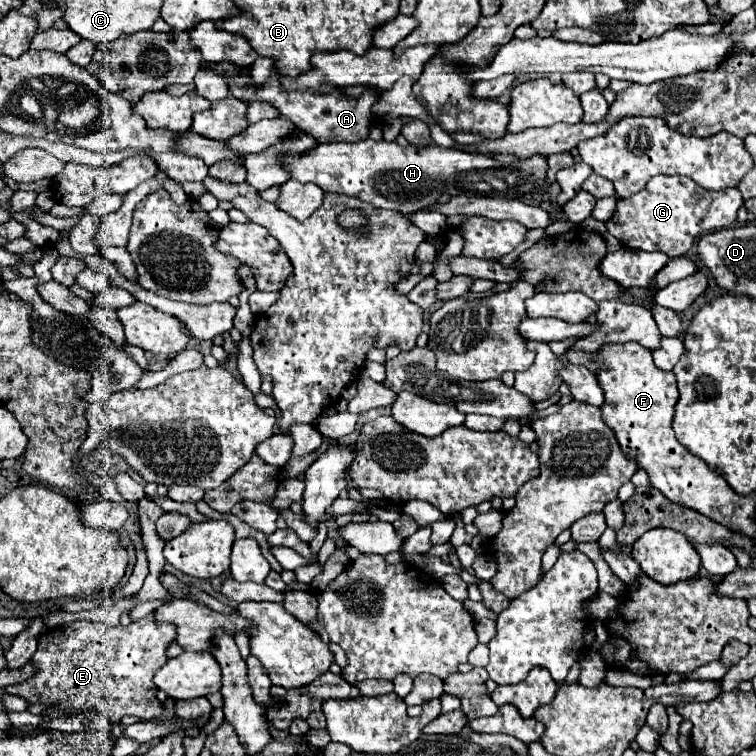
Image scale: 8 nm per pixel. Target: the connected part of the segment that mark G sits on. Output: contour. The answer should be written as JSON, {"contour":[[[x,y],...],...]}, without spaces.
{"contour":[[[654,176],[642,192],[634,194],[632,198],[618,200],[616,212],[606,226],[612,236],[632,250],[660,250],[670,258],[678,258],[690,250],[696,234],[732,226],[742,202],[744,198],[738,188],[708,192],[686,176]]]}

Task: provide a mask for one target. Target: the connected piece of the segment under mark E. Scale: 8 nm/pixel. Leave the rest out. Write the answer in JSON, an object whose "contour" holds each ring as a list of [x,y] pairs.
{"contour":[[[146,616],[142,620],[130,622],[126,628],[124,626],[106,626],[102,622],[88,622],[88,620],[78,620],[66,626],[52,628],[44,632],[38,638],[38,650],[32,656],[38,672],[30,680],[22,684],[12,684],[6,686],[8,694],[16,694],[30,704],[46,704],[46,716],[48,718],[58,718],[62,712],[66,716],[72,714],[84,714],[84,712],[94,712],[94,714],[106,714],[110,724],[118,724],[122,716],[136,716],[140,720],[156,720],[164,706],[156,698],[158,688],[154,688],[154,672],[166,664],[166,646],[174,642],[176,632],[172,624],[158,624],[154,622],[154,616]]]}

